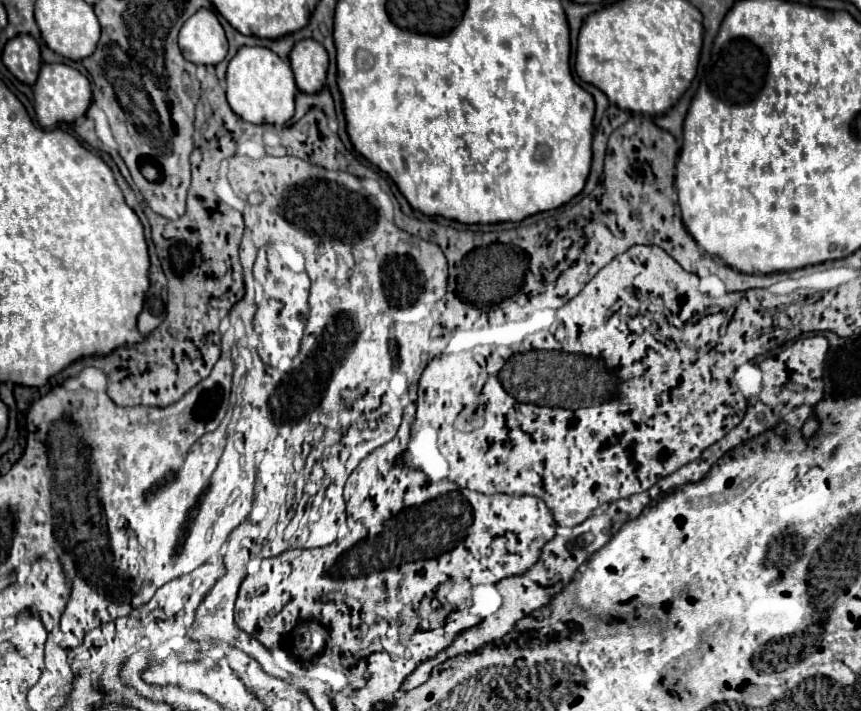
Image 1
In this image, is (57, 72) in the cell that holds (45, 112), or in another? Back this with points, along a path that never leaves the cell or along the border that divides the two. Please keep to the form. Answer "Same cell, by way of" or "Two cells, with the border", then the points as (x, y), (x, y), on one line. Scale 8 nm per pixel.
Same cell, by way of (45, 113), (58, 112)

